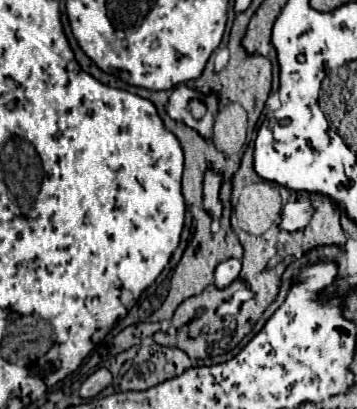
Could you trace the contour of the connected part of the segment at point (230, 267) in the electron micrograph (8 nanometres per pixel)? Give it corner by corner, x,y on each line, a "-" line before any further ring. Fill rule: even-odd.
225,259
225,261
219,263
217,269
215,269
215,285
217,285
219,289
227,287
233,279
237,279
239,271
241,271
241,261
239,261
239,259

